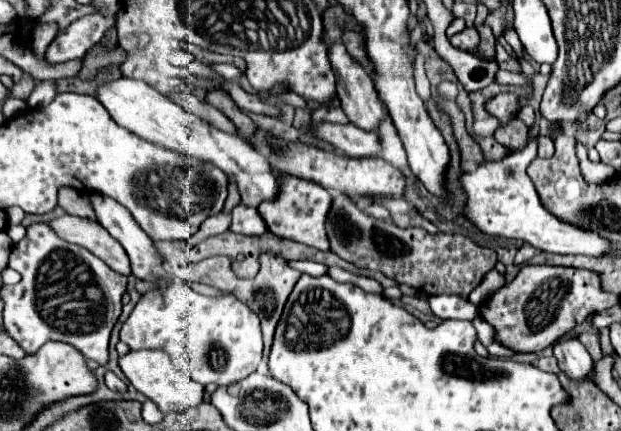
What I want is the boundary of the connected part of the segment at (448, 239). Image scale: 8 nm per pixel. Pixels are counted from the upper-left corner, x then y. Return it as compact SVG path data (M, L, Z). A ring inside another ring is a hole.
M335 194L333 210L327 218L327 234L331 250L359 266L383 272L399 284L407 284L429 296L433 294L455 294L467 298L481 278L495 266L495 252L475 244L471 238L461 234L429 234L423 228L399 228L393 222L375 220L363 214L355 202Z

